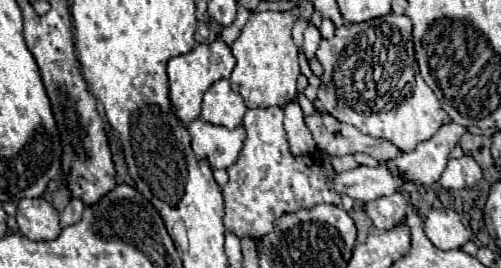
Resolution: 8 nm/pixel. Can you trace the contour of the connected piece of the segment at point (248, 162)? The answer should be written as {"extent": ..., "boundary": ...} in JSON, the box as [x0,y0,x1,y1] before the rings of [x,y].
{"extent":[222,107,340,239],"boundary":[[[280,107],[248,109],[244,115],[242,127],[246,129],[246,141],[236,163],[226,169],[230,179],[222,187],[226,205],[224,225],[238,237],[248,235],[252,239],[260,239],[270,233],[274,219],[282,213],[314,207],[318,203],[340,203],[338,193],[330,193],[330,185],[326,185],[332,177],[332,169],[324,167],[312,155],[294,157],[290,153],[282,117]]]}

